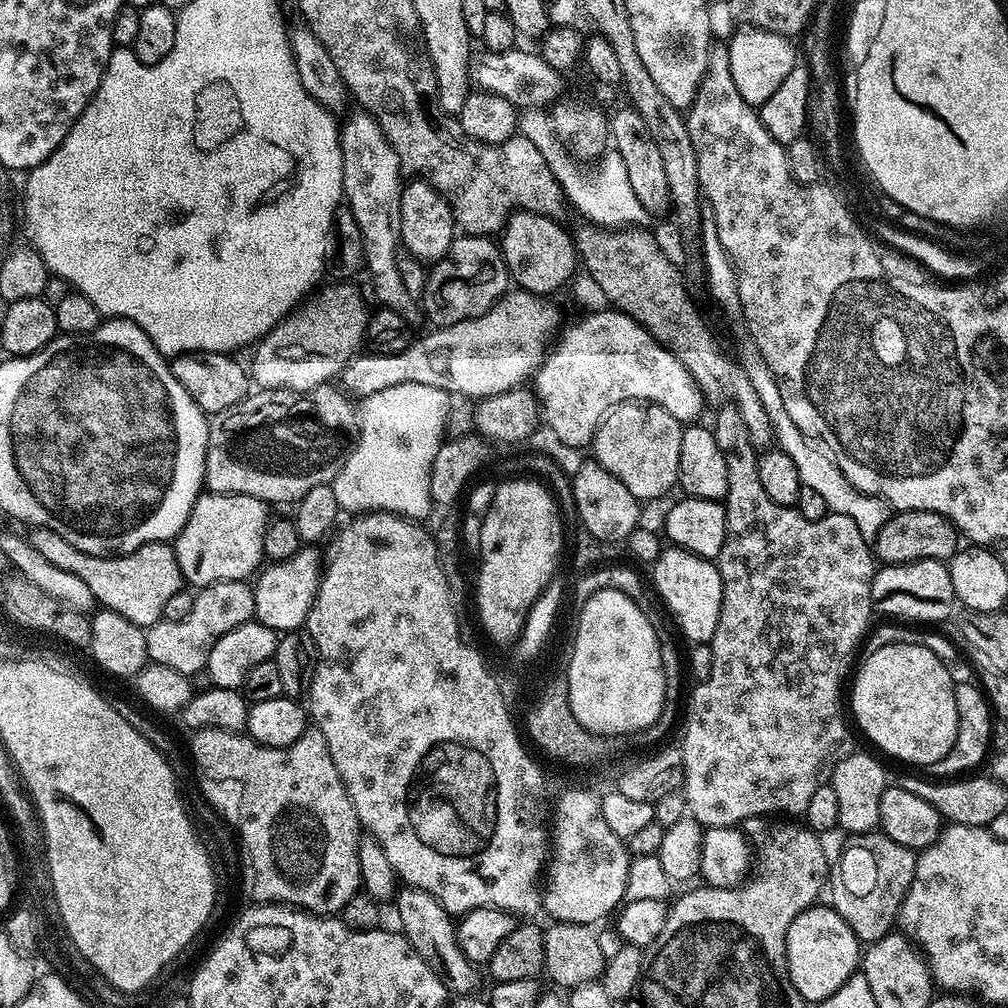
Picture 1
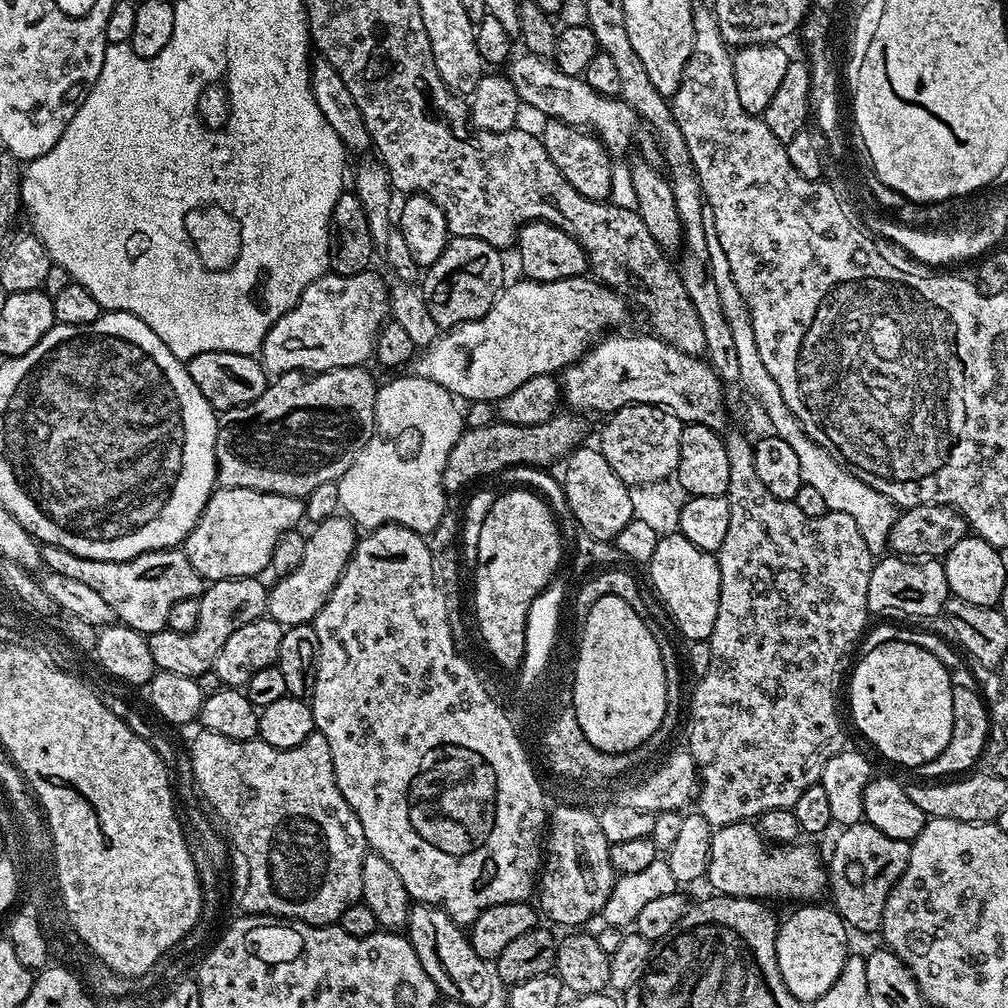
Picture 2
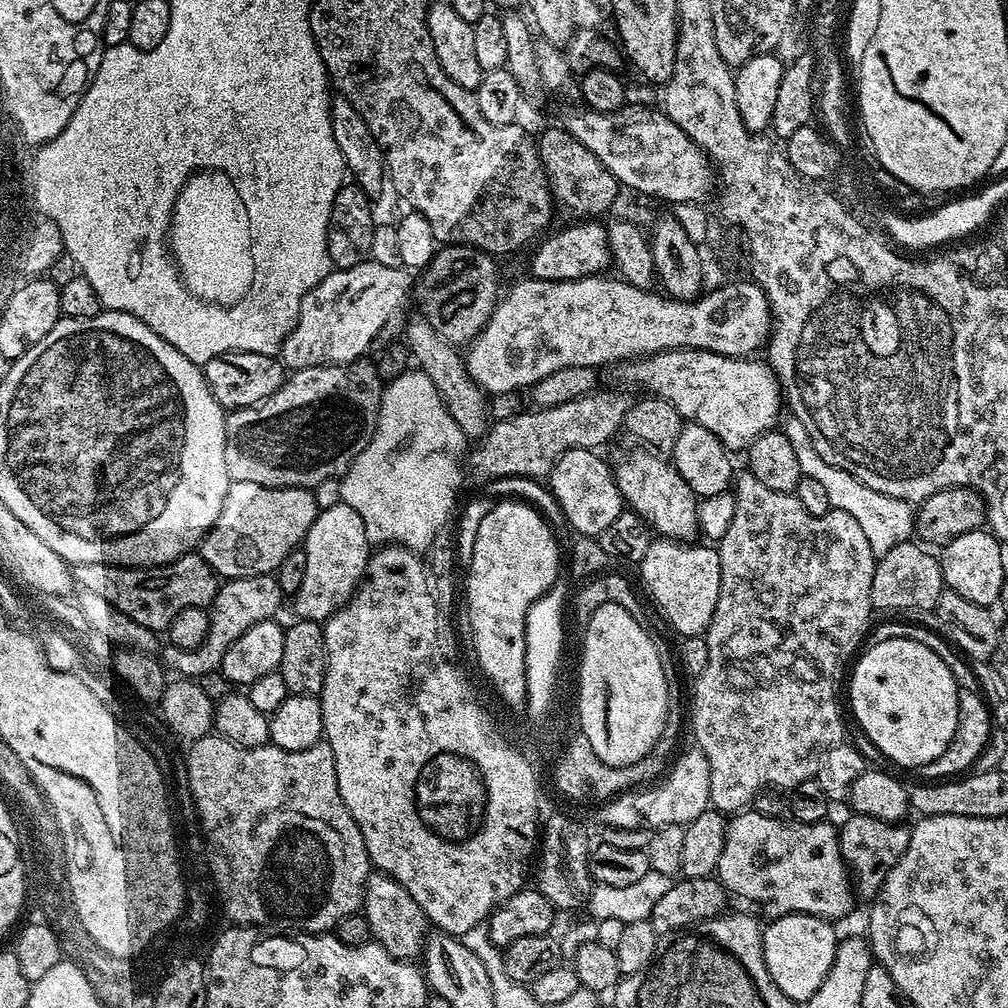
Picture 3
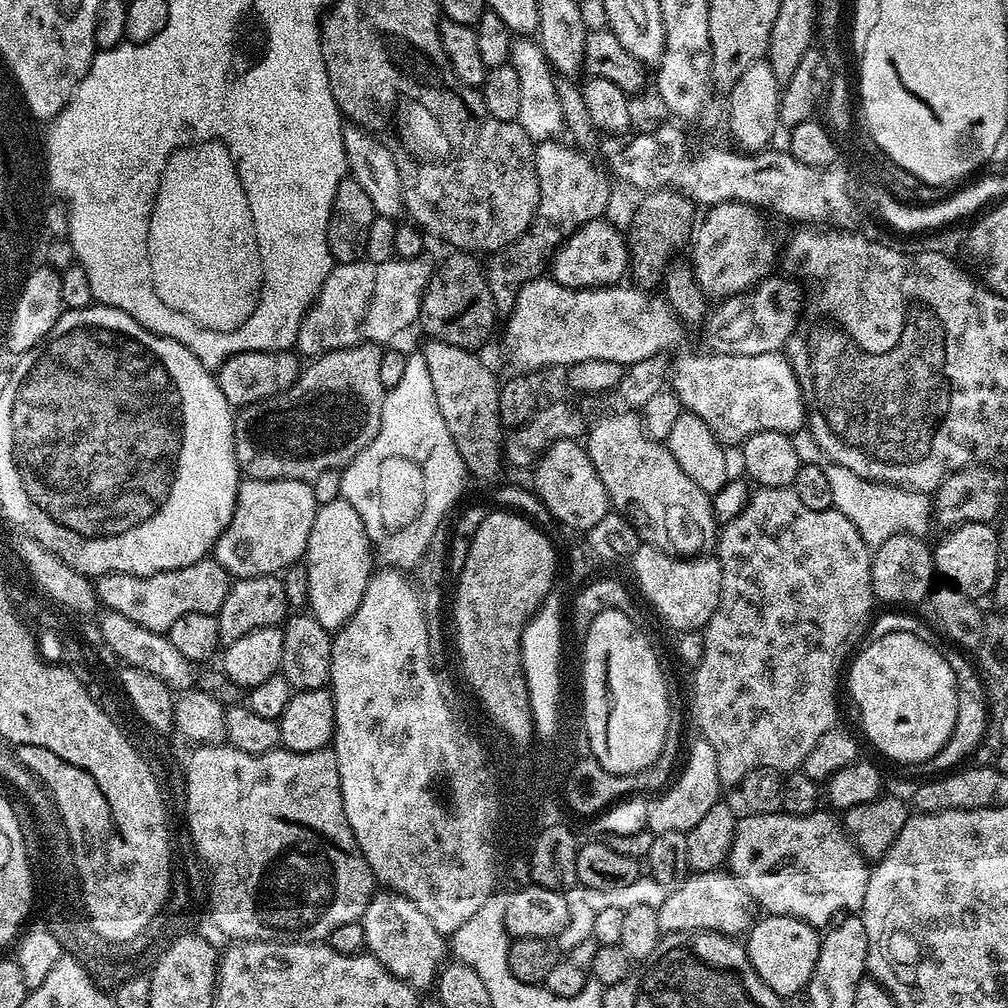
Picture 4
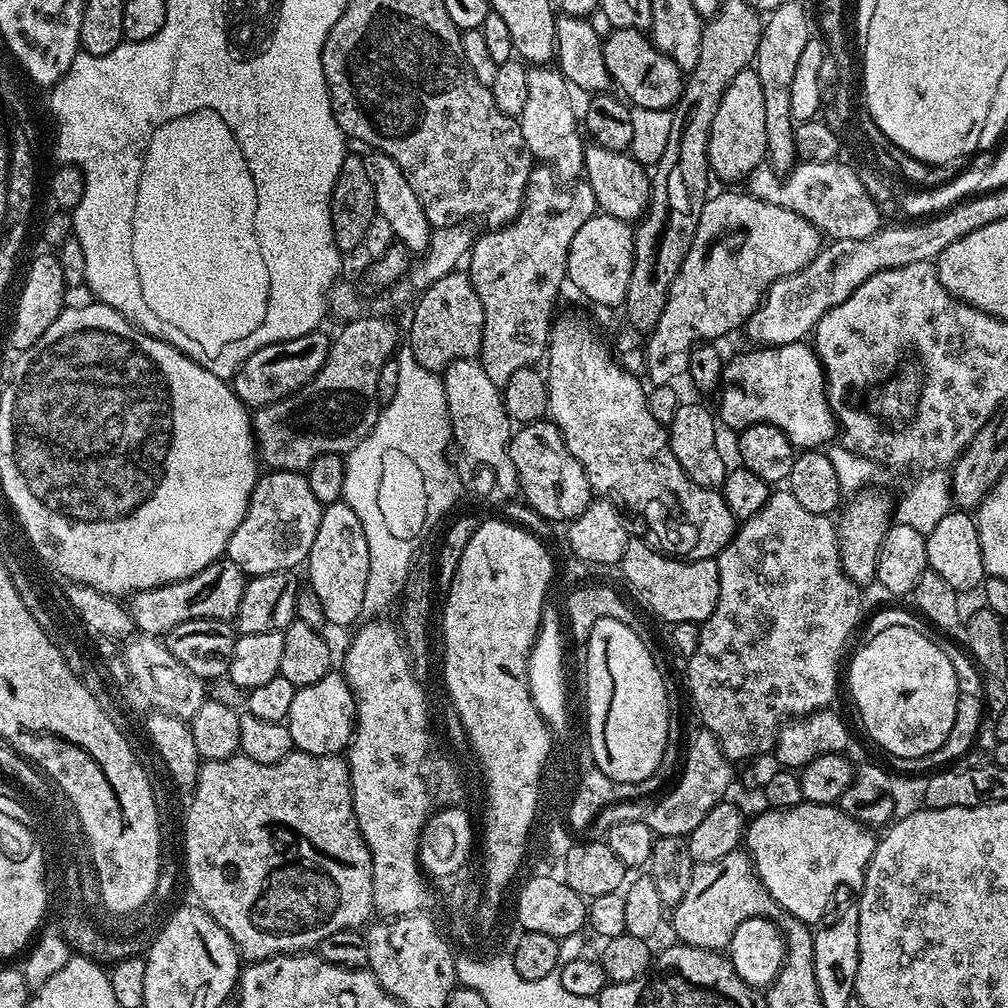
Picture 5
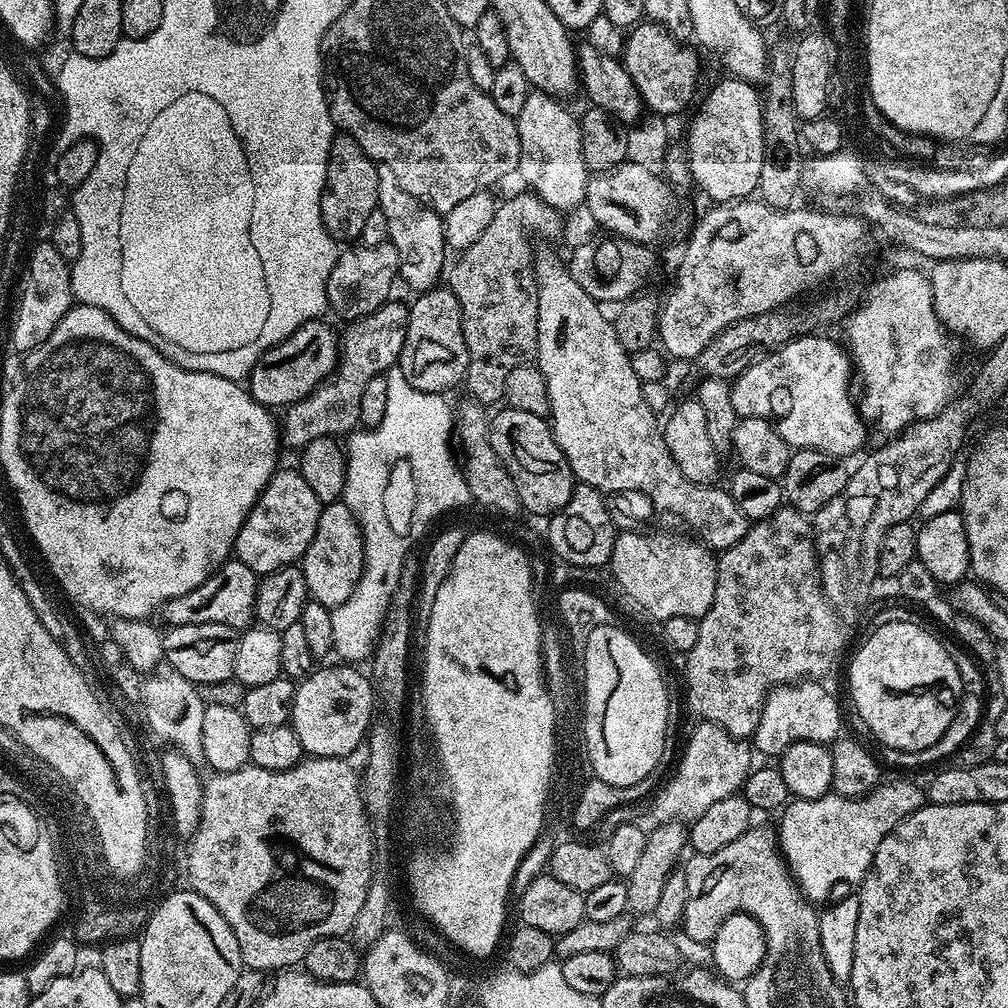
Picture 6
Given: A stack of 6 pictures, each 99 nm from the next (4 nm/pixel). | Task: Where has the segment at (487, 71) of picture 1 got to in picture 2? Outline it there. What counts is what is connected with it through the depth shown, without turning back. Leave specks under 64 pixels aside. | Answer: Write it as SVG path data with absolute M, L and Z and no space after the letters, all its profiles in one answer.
M517 55L507 65L509 68L506 68L508 81L514 86L514 90L518 90L521 104L529 104L547 118L561 120L572 128L590 130L591 135L604 143L604 149L613 158L619 158L631 146L632 135L642 128L642 121L627 102L621 98L598 94L583 78L560 72L555 63L547 59L521 55Z

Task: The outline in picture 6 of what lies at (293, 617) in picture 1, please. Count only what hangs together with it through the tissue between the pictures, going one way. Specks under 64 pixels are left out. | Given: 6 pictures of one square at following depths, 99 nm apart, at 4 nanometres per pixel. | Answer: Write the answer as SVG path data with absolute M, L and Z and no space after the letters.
M343 502L321 507L314 538L302 557L302 567L309 597L322 606L337 608L354 594L364 569L364 534L356 515Z

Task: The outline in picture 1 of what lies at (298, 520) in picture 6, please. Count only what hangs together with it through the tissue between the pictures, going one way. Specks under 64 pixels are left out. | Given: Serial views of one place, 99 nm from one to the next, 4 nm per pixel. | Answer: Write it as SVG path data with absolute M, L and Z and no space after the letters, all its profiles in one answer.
M217 492L200 495L174 541L185 581L196 584L197 589L223 580L247 581L261 567L260 560L265 559L262 534L270 519L268 512L269 505L253 496L227 496Z

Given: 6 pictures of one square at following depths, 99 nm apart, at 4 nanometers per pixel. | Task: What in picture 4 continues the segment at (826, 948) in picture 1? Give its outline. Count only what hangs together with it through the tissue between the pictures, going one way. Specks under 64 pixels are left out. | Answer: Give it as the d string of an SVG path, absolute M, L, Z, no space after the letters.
M768 914L763 918L765 920L757 919L753 923L746 936L748 957L754 970L761 976L762 982L766 982L766 986L770 986L770 990L781 998L789 998L795 992L803 993L818 962L821 933L813 925L793 916Z

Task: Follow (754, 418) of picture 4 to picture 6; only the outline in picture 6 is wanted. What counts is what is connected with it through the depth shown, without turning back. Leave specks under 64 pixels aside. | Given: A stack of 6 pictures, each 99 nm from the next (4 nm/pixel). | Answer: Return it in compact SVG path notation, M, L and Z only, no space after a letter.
M820 335L797 336L783 348L754 362L741 376L731 381L734 410L740 418L757 416L768 420L793 450L813 448L837 458L848 458L844 456L858 451L863 446L866 427L866 421L854 403L854 396L852 400L851 394L848 393L848 379L853 379L854 365L849 353L841 345L840 349L834 341Z

